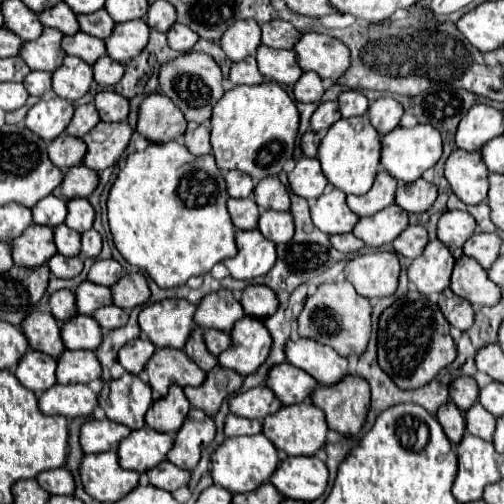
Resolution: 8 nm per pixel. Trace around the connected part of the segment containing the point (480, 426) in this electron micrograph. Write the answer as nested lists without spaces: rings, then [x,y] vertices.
[[[480,403],[472,405],[468,409],[468,413],[464,413],[464,421],[466,421],[466,431],[482,437],[484,441],[492,441],[492,433],[494,433],[494,423],[496,417],[492,413],[488,413]]]

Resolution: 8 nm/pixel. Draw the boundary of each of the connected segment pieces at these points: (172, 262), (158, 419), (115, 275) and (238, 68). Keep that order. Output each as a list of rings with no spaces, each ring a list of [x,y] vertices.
[[[168,141],[168,143],[150,143],[144,151],[136,151],[136,153],[130,153],[128,159],[126,159],[126,165],[120,169],[114,185],[110,187],[110,193],[108,193],[108,225],[110,225],[110,233],[112,233],[112,239],[114,239],[114,245],[116,249],[120,251],[120,255],[134,267],[138,269],[144,269],[150,279],[162,287],[162,289],[168,289],[168,287],[180,287],[184,285],[190,277],[194,275],[204,275],[208,273],[216,263],[228,259],[228,257],[234,257],[236,255],[236,243],[234,243],[234,225],[230,221],[230,213],[226,211],[226,201],[228,201],[228,191],[226,191],[226,185],[224,185],[224,177],[222,177],[222,171],[216,167],[216,161],[212,155],[206,155],[206,157],[194,157],[192,153],[188,153],[188,149],[176,141]]]
[[[172,385],[166,397],[152,401],[146,413],[146,425],[152,429],[160,429],[162,433],[174,435],[184,423],[184,417],[188,415],[188,411],[190,411],[190,403],[184,397],[182,387]]]
[[[96,259],[88,271],[88,281],[96,285],[106,285],[106,287],[116,283],[120,277],[122,277],[122,267],[114,259],[106,259],[106,261]]]
[[[246,57],[242,61],[232,63],[228,79],[234,85],[258,85],[258,83],[264,81],[264,77],[260,75],[260,71],[256,67],[256,59],[254,57]]]

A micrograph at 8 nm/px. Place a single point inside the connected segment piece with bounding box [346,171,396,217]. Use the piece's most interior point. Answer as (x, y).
(381, 195)

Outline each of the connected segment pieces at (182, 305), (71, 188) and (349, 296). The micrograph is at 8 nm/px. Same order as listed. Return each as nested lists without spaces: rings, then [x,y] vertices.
[[[164,299],[152,305],[146,305],[138,315],[138,327],[148,335],[156,347],[184,349],[188,331],[192,331],[196,305],[184,299]]]
[[[78,165],[72,167],[64,173],[64,179],[60,183],[60,193],[64,199],[74,199],[74,197],[88,197],[98,185],[98,173]]]
[[[348,281],[342,283],[322,283],[316,287],[312,295],[308,295],[302,313],[298,315],[298,333],[300,337],[312,337],[340,353],[342,357],[348,355],[360,355],[364,353],[370,331],[372,331],[372,321],[370,321],[372,305],[366,297],[360,297]]]

